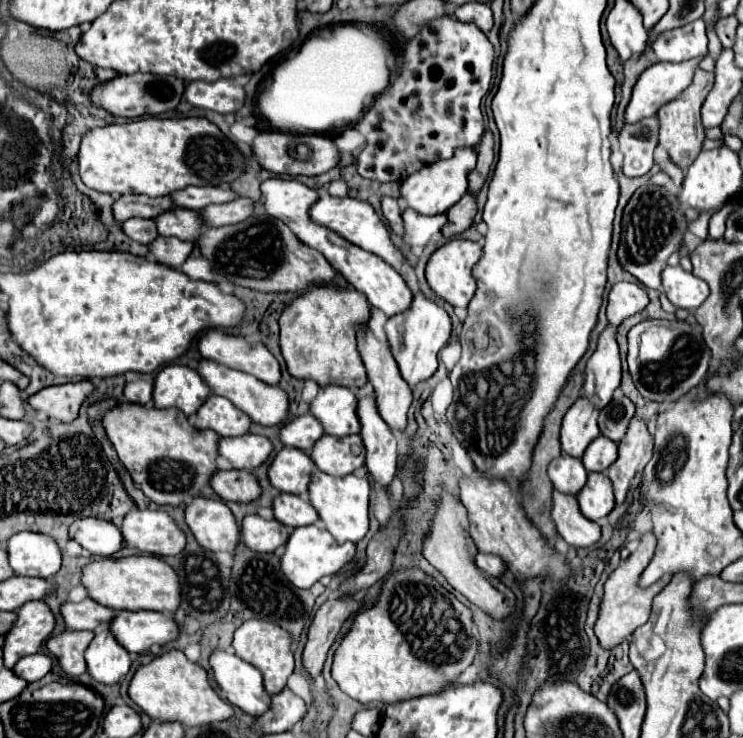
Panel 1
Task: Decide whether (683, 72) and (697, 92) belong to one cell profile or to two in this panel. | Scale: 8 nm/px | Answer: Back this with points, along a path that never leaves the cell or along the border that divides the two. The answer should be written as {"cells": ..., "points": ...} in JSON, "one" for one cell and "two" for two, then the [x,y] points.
{"cells":"two","points":[[658,115],[659,110],[663,106],[678,98],[691,85],[693,76],[698,68]]}

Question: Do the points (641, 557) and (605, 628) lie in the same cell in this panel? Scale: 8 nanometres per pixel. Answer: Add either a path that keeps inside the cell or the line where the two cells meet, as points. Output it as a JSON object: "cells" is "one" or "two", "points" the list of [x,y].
{"cells":"one","points":[[614,613]]}

